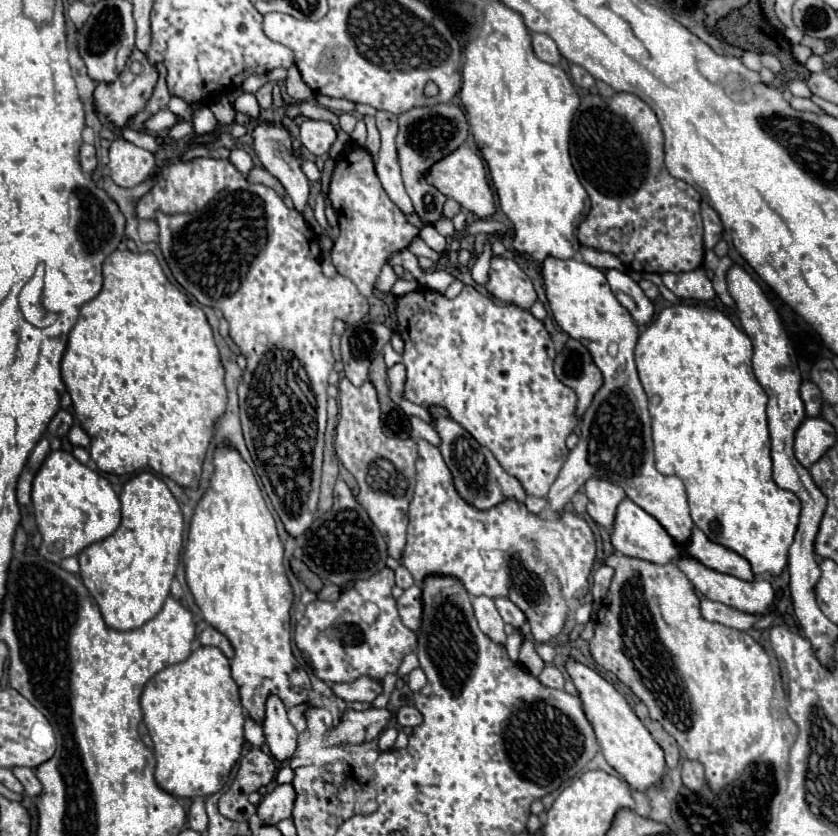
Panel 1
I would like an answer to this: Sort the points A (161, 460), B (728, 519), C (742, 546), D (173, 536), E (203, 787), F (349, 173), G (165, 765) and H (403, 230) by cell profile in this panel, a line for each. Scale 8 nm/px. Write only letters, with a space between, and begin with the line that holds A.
A
B C
D
E G
F H

